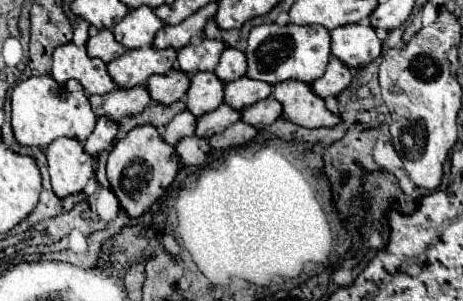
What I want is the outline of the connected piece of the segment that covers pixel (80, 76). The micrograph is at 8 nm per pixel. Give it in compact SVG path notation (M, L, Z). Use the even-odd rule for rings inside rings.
M67 43L57 47L53 53L51 77L61 87L65 87L67 81L75 79L87 95L105 95L115 89L115 83L107 73L107 65L101 59L91 59L85 45L77 47Z

